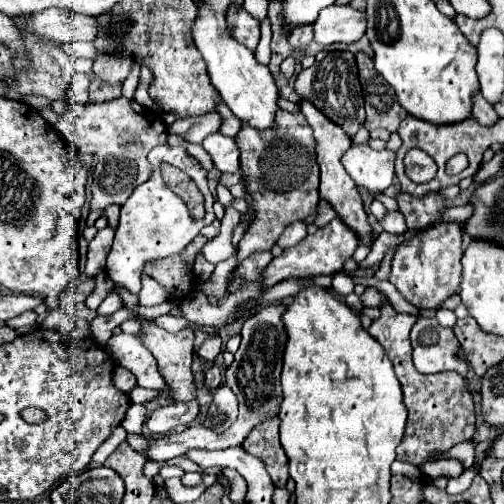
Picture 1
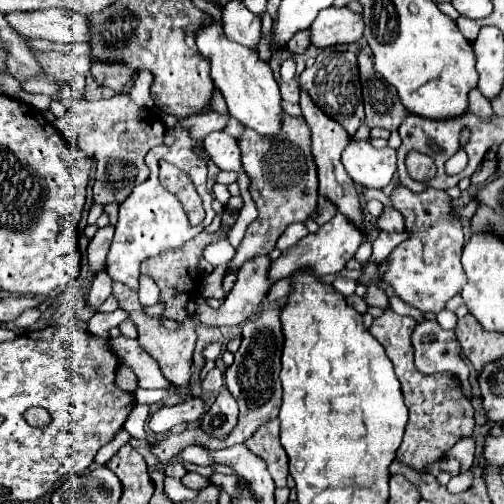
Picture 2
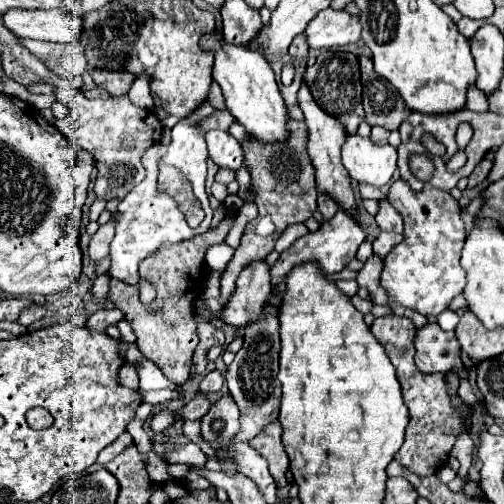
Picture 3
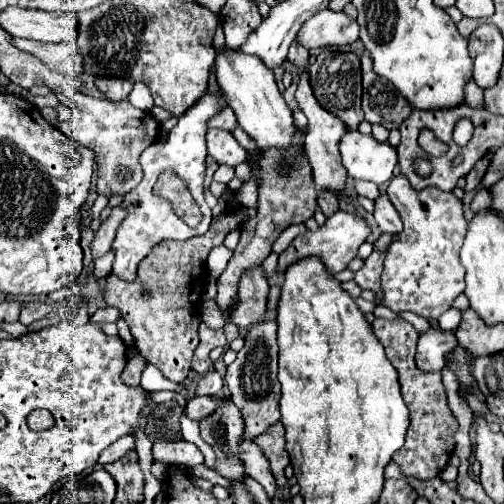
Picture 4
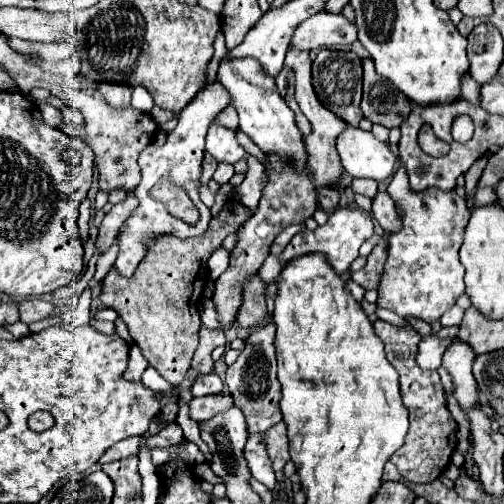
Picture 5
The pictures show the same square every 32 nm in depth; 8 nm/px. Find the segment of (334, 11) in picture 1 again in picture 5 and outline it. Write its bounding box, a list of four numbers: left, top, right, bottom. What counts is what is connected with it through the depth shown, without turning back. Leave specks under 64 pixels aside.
[290,10,358,50]

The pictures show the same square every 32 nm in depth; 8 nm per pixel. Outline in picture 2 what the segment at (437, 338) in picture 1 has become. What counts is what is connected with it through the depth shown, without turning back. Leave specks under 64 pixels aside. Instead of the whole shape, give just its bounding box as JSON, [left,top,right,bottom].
[412,320,473,399]

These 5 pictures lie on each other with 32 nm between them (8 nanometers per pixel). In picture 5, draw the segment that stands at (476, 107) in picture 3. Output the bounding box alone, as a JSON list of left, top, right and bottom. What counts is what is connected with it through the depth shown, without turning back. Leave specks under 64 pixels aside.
[462,76,480,104]

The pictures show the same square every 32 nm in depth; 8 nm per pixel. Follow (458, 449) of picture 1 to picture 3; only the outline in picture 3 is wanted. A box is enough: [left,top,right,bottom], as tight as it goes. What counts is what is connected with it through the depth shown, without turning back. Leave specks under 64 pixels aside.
[449,434,474,476]

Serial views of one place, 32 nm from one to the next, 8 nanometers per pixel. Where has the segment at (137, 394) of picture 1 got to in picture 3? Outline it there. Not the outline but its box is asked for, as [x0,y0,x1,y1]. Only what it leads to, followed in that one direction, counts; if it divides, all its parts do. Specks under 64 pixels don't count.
[140,389,184,404]

